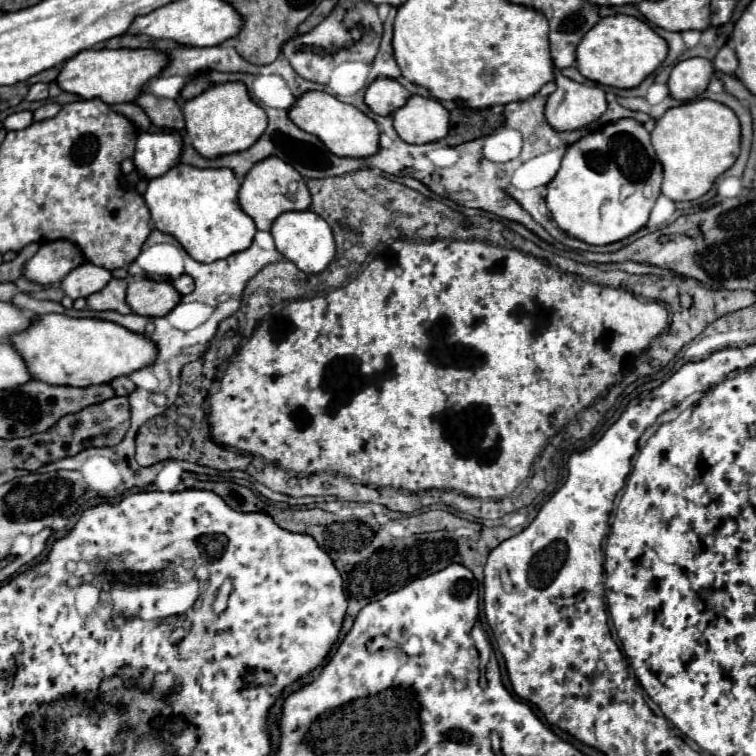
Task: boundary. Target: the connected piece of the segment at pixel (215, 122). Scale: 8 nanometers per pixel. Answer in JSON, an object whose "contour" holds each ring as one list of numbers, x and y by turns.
{"contour":[[242,83,212,85,200,93,200,97,186,101,182,105,182,113,186,119,184,137,204,159,216,159,250,149,266,129,264,109,248,97,248,91]]}

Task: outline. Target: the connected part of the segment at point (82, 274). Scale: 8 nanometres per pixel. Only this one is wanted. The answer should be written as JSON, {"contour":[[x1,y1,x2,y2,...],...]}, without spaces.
{"contour":[[86,261,84,265,80,265,72,273,68,273,64,277,64,281,60,283,60,287,64,289,64,293,70,299,78,299,78,297,88,297,88,295,104,289,110,279,112,279,110,271,100,269]]}

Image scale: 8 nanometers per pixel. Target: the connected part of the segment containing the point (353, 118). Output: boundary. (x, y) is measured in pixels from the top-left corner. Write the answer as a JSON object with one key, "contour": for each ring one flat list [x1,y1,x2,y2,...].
{"contour":[[326,91,302,93,290,107,288,117,306,133,316,135,338,157,370,157,378,151,378,125,368,115,360,113,360,109,354,105,346,105]]}

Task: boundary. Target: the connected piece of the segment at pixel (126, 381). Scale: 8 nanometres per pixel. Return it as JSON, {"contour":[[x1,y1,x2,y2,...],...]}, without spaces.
{"contour":[[118,377,110,385,112,385,112,389,116,389,118,395,124,395,124,397,128,397,128,395,132,395,136,391,136,385,132,383,130,377]]}

